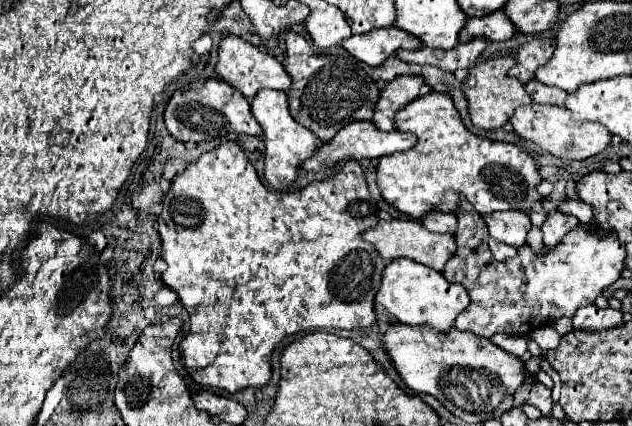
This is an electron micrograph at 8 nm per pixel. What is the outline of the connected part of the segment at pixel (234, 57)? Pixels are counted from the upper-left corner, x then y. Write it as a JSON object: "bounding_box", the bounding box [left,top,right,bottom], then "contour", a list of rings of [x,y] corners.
{"bounding_box":[215,34,291,100],"contour":[[[233,34],[225,36],[219,44],[215,72],[219,74],[221,80],[231,84],[235,90],[239,90],[247,100],[251,100],[257,94],[257,90],[261,90],[261,88],[275,88],[275,90],[287,92],[291,86],[291,78],[287,76],[287,72],[279,60],[275,60],[267,52],[259,52],[251,42],[245,42],[243,38],[233,36]]]}

